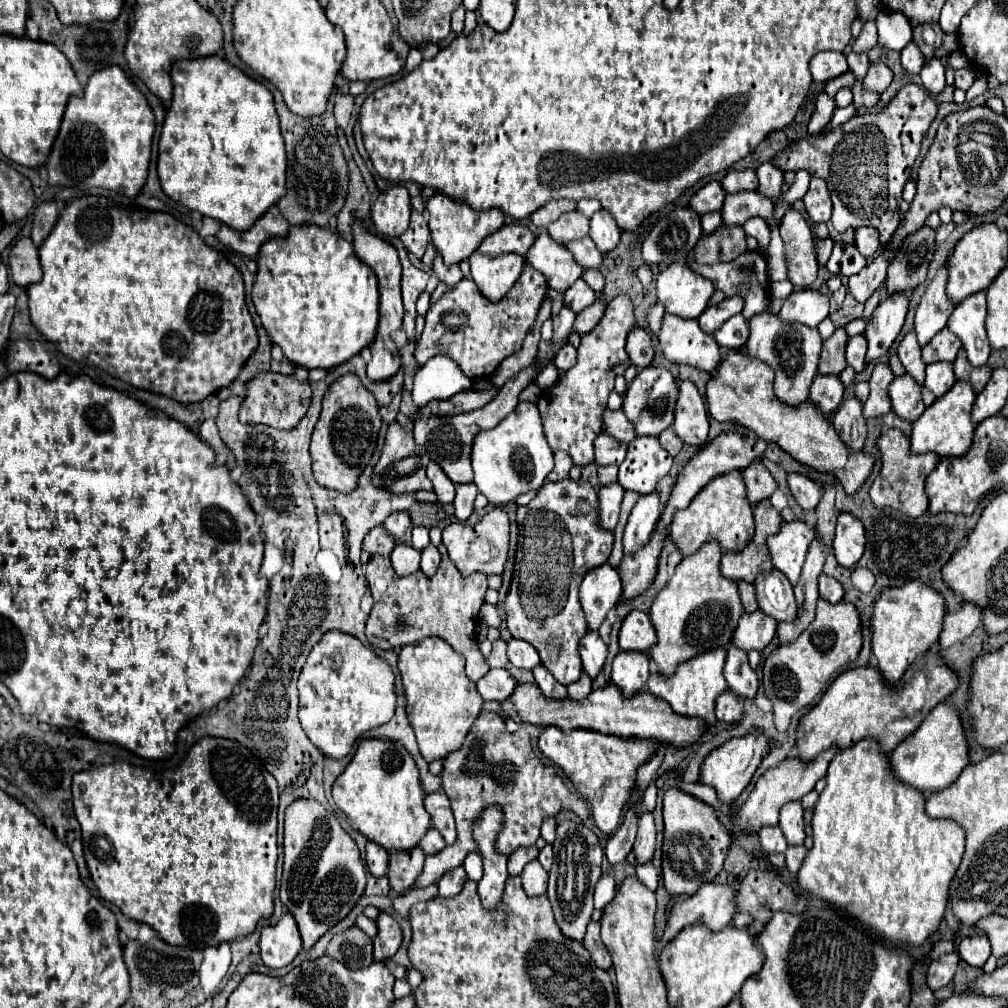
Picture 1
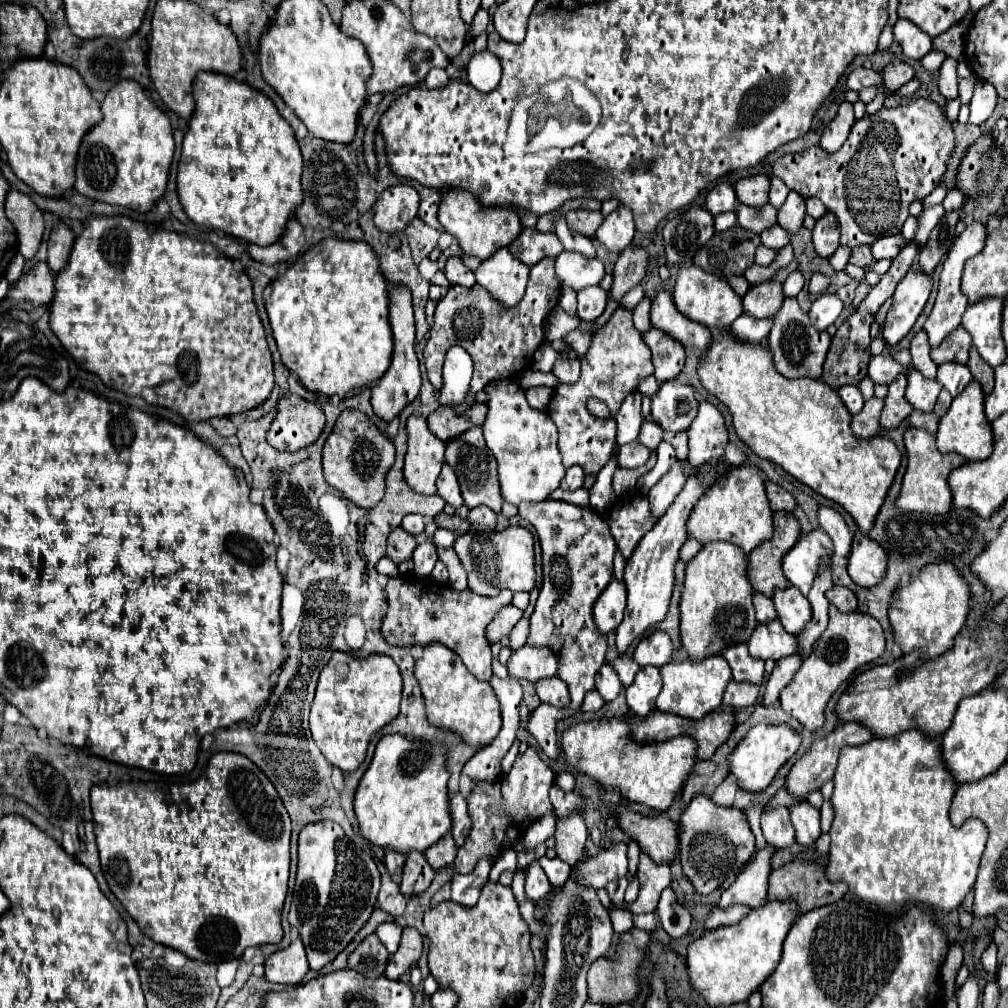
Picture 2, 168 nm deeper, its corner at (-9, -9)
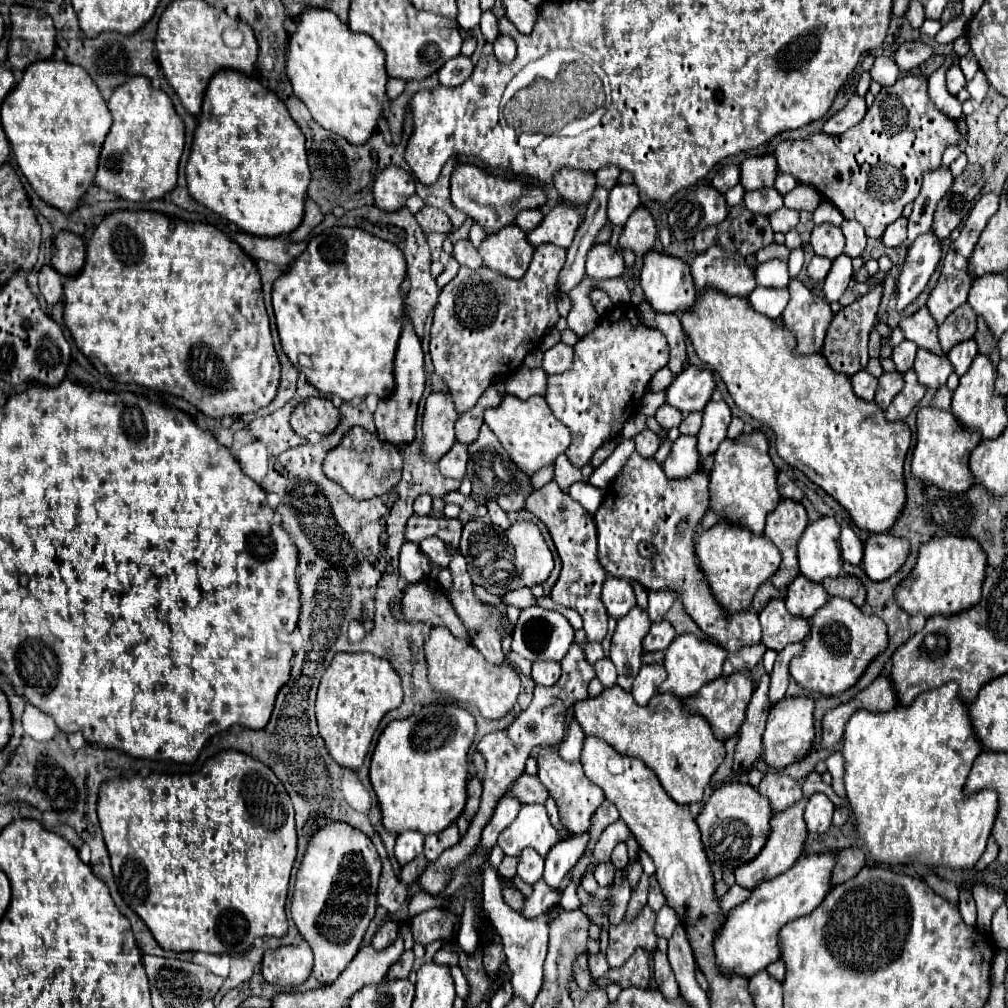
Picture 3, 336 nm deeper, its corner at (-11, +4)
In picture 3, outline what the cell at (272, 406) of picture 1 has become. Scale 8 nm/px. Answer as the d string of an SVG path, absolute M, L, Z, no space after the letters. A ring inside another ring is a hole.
M309 398L299 402L289 418L289 424L295 434L307 436L309 432L329 434L339 422L339 410L327 398Z

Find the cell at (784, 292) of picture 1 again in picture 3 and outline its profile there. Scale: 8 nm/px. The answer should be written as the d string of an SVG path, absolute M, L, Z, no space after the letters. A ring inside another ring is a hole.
M803 248L791 250L791 256L789 256L789 274L791 274L791 278L795 278L795 276L801 272L803 262L805 262L805 252L803 252Z

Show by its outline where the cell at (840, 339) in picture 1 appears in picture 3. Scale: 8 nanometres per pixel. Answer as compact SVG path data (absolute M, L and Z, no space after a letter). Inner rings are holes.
M875 284L865 296L857 298L853 304L841 308L827 330L827 338L825 338L825 346L821 350L821 354L827 358L829 366L839 372L839 374L847 374L853 376L859 370L865 370L867 362L869 362L869 352L867 352L867 340L869 340L869 332L875 324L875 316L877 316L877 308L883 296L883 284Z

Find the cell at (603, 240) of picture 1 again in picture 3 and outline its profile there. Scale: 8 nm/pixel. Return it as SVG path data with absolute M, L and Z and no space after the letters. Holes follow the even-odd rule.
M617 184L609 192L609 204L607 204L607 220L625 226L629 216L639 208L639 194L633 184Z

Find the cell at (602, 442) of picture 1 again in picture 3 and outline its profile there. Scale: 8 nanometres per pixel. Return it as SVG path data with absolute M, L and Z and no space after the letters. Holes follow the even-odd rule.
M643 430L635 436L635 444L637 444L637 452L643 456L643 458L653 458L653 454L657 452L659 448L659 438L651 432L651 430Z

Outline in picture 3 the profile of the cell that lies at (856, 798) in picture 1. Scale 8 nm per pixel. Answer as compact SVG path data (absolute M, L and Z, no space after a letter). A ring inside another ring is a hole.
M947 682L937 690L923 692L911 706L895 706L891 712L855 712L843 736L845 788L851 804L851 820L855 832L863 838L869 854L883 864L923 864L929 868L973 868L985 852L993 818L997 816L995 790L981 790L963 798L961 790L973 760L981 750L969 734L969 714L957 702L957 682Z

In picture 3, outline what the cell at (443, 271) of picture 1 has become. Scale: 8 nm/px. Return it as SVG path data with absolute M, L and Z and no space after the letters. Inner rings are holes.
M461 240L453 246L453 258L463 264L463 266L469 266L473 270L477 270L483 262L481 262L481 256L477 254L477 250L471 246L469 240Z

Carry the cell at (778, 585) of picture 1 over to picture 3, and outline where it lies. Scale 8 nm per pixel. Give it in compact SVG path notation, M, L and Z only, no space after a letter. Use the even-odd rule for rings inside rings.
M801 574L787 584L785 606L793 616L811 618L827 600L829 594L825 594L825 588L819 582L811 582Z

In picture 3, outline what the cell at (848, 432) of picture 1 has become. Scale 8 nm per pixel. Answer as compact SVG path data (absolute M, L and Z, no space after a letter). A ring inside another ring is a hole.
M899 372L883 374L879 378L879 386L877 386L877 392L875 392L875 404L885 410L891 404L893 396L901 390L901 386L903 386L903 376Z

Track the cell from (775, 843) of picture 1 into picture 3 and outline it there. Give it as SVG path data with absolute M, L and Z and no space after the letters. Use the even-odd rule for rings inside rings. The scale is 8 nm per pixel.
M767 772L757 790L761 796L765 796L769 800L773 812L787 810L803 798L799 782L795 778L779 774L779 772Z

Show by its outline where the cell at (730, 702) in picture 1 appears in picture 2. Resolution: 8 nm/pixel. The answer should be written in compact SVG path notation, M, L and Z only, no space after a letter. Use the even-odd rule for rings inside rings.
M731 681L731 683L727 685L725 697L723 697L723 705L729 705L729 707L733 707L733 709L749 707L749 705L753 705L755 699L759 697L759 691L761 691L759 685Z

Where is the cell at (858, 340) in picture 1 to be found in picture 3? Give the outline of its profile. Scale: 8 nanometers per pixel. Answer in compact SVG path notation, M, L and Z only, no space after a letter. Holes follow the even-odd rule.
M903 340L899 346L895 346L893 352L891 352L891 360L895 362L897 372L903 374L905 370L909 370L913 366L915 354L917 354L917 346L913 342L909 342L909 340Z

